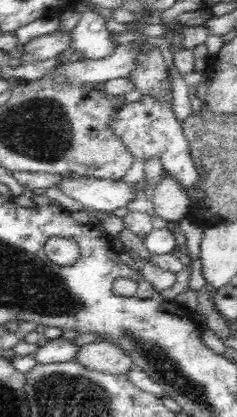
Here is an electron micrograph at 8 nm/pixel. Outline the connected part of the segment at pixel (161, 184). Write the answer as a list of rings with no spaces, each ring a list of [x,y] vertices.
[[[166,171],[156,184],[152,199],[154,214],[166,221],[181,221],[190,207],[190,198],[180,190],[180,184]]]

